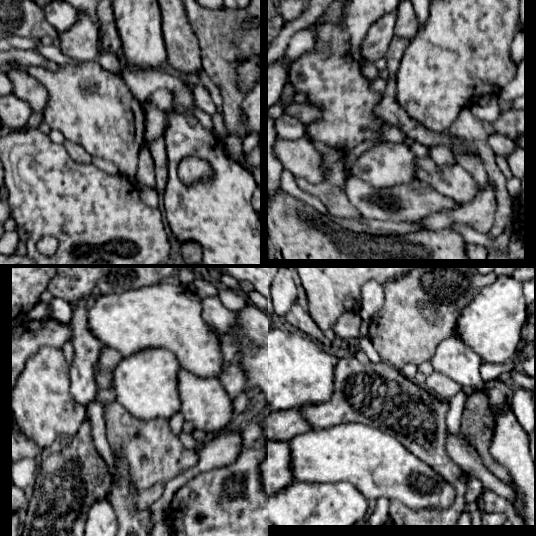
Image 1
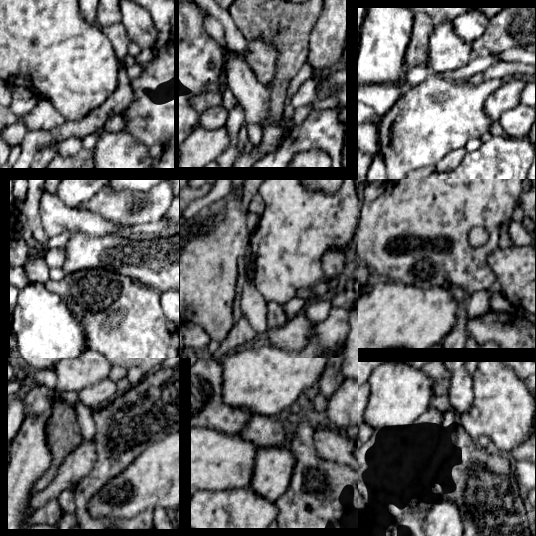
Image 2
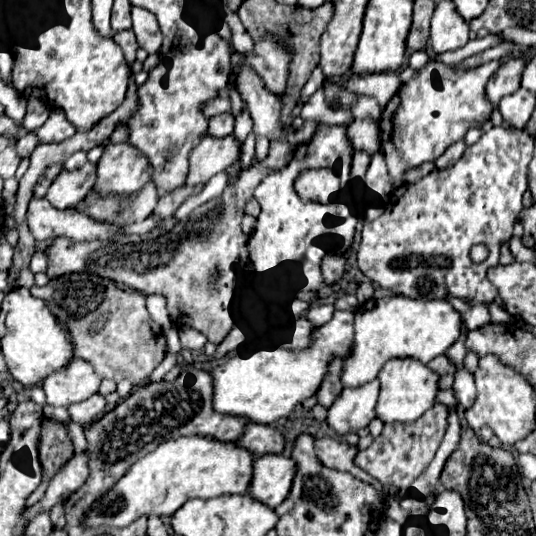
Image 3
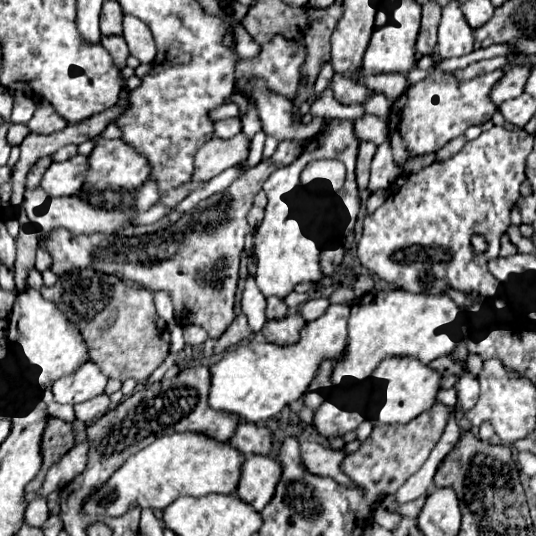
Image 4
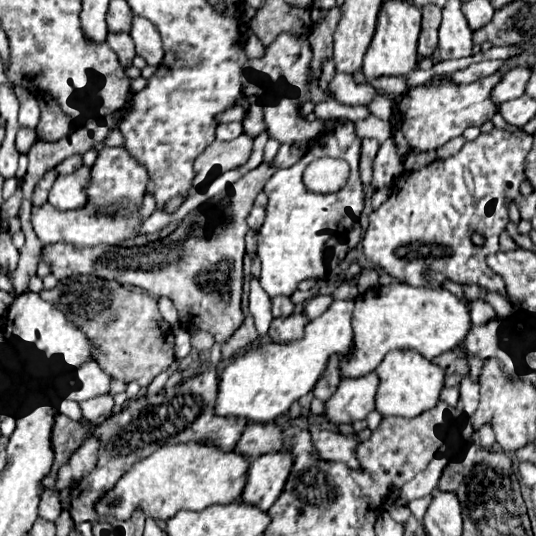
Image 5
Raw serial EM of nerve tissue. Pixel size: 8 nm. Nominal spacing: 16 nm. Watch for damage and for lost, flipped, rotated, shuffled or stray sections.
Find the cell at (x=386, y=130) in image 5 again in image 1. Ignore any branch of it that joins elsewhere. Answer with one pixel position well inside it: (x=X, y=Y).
(x=154, y=120)

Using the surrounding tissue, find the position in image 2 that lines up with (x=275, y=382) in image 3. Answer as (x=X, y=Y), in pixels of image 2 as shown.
(x=281, y=372)

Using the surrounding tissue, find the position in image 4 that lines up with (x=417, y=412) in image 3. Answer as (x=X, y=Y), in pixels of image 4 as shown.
(x=412, y=413)

